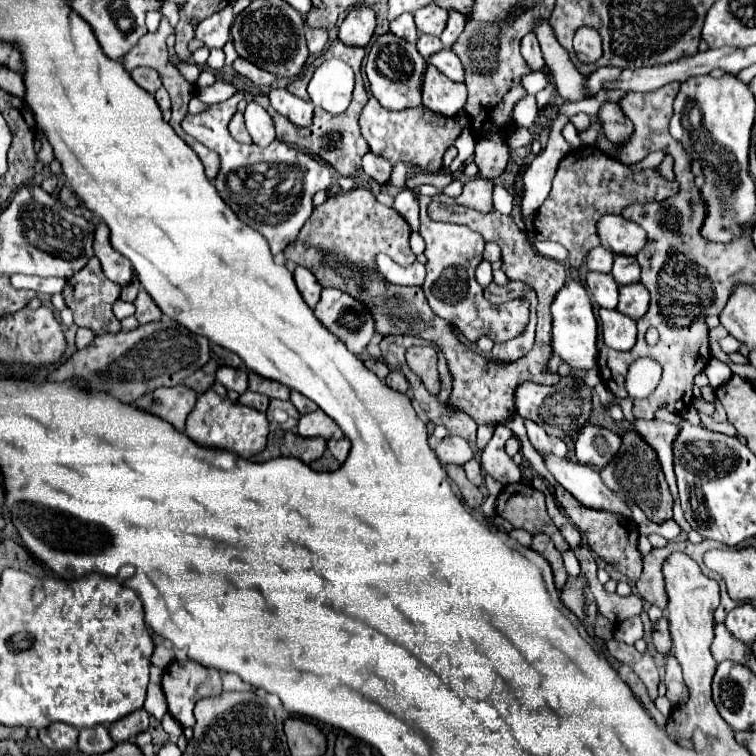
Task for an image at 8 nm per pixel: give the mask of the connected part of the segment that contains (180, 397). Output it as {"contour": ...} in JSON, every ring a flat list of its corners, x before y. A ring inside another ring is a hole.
{"contour":[[185,385,177,387,159,387,143,397,139,397,133,405,141,411,157,415,171,423,177,431,185,429,185,419,195,407,197,393]]}

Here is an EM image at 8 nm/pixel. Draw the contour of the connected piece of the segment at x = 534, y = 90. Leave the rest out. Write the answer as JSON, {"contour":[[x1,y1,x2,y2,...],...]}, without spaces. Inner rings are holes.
{"contour":[[533,71,531,75,527,75,523,79,523,87,529,95,537,95,539,91,543,91,547,87,547,75,543,71]]}

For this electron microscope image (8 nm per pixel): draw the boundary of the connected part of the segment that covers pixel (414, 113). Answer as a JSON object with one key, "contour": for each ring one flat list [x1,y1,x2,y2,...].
{"contour":[[375,97,367,101,359,119,361,135,367,139,373,153,385,155,385,159,389,159,393,165,397,161,407,161,407,163,421,165,425,171,431,171,431,173,443,167,441,157,445,149,453,145,453,141,461,135,463,127,467,125,469,125,469,119,465,111,461,111,457,117,443,117,429,111,427,107,393,113,393,111,385,111]]}

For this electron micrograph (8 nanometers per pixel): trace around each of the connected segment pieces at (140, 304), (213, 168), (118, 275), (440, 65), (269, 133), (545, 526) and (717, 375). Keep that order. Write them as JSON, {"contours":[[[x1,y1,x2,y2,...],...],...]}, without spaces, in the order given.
{"contours":[[[145,289,139,291,137,299,133,301,137,311,135,311,135,319,143,325,143,323,151,323,151,321,159,321,161,319,161,309,153,303,153,299,149,299,149,293]],[[187,141,187,145,199,155,199,159,203,161,203,165,205,165,205,173,207,173,207,177,213,181,215,179,215,175,217,175,217,171,219,171,219,157,211,151,211,149,207,149,205,145,201,145,199,141]],[[105,223,95,225,95,241,93,249,97,259,101,261,103,273,117,285,125,285,133,279,133,267,129,259,125,259,121,253,117,253,109,243,109,227]],[[441,49,437,55,429,57,429,63,435,65,443,75,447,75,453,81,463,81,463,65,457,55,453,55,451,49]],[[253,101,253,105,247,105,247,109,245,109,245,127,247,127,253,143,259,147,267,147,271,141,275,141,273,119,255,101]],[[509,483,497,497,497,513,515,529,525,529,533,535,545,533,553,539,559,551,565,551,565,539,549,519,545,495,525,483]],[[711,359,711,361,707,363,707,367,705,367,705,375,709,377,709,385,711,385,713,389,717,389,717,387,721,387,723,383,727,383,733,373,731,373,731,369,729,369,725,363,721,363,721,361,717,361,717,359]]]}

